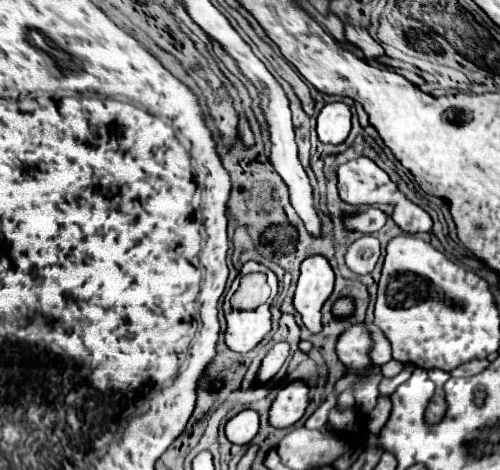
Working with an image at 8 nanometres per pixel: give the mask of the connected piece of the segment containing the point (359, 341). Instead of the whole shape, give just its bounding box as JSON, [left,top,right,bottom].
[337,323,371,367]

